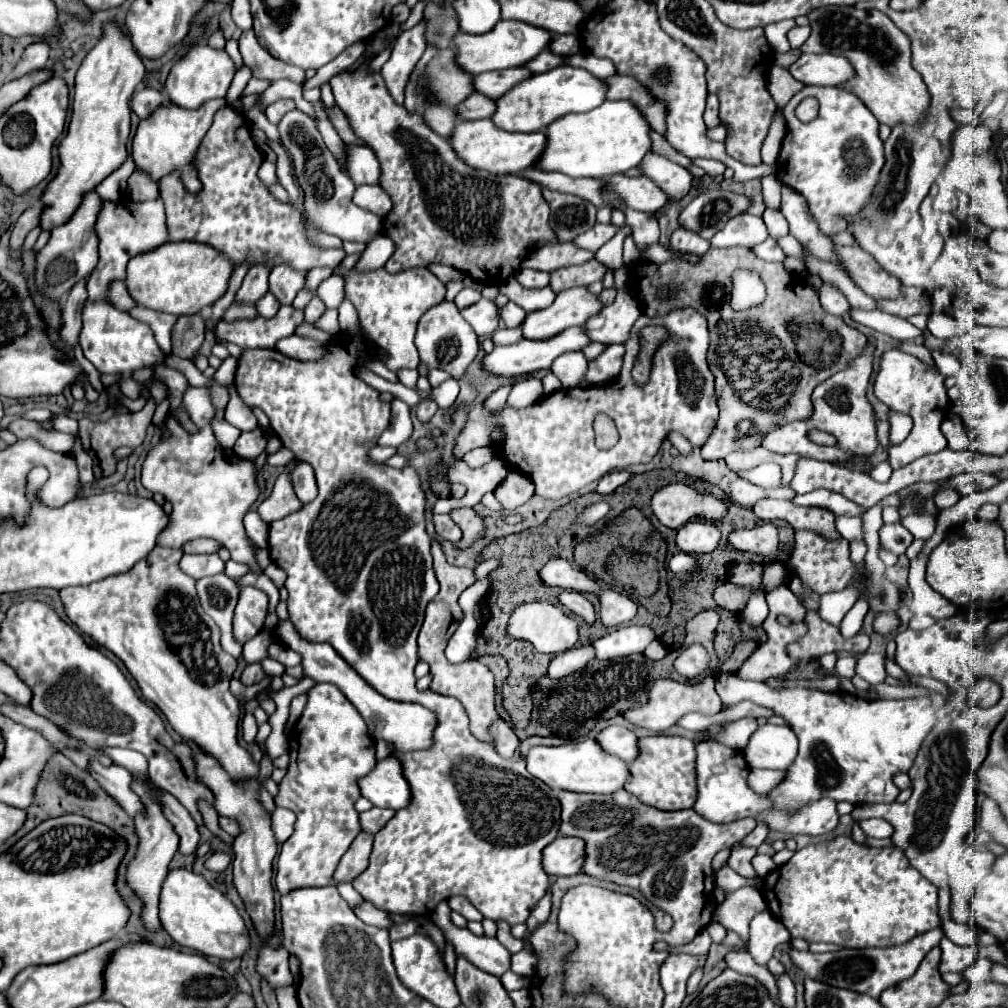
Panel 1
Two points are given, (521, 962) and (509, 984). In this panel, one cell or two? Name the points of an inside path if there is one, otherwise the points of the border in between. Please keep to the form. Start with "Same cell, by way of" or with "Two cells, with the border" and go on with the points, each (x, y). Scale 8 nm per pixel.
Two cells, with the border (510, 969), (519, 976), (529, 978)

